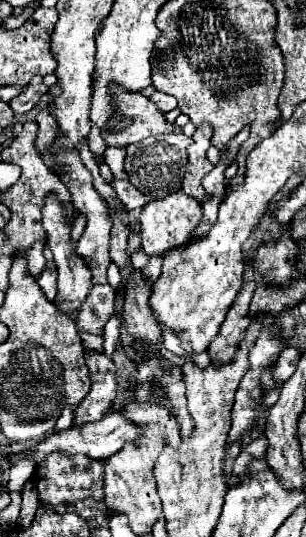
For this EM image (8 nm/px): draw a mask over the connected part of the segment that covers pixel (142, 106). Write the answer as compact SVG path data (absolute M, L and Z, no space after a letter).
M113 85L113 93L117 93L117 113L121 113L121 117L129 117L131 123L117 133L105 133L103 129L101 137L107 147L127 147L151 135L173 133L173 123L169 123L145 95L125 93L125 89L117 89L117 85Z

